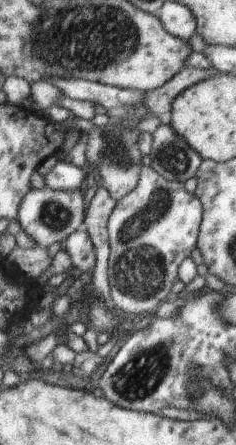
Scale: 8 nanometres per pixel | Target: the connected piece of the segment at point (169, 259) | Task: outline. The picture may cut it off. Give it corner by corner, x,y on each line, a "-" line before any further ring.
141,167
136,187
115,203
107,221
109,257
107,281
111,303
119,312
154,313
158,303
168,295
172,281
176,279
176,267
192,254
198,243
199,224
202,222
202,204
199,199
184,191
182,183
166,181
154,169

